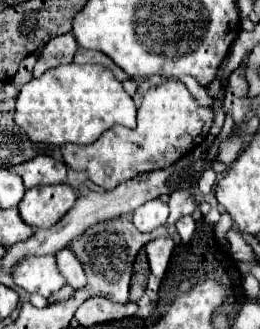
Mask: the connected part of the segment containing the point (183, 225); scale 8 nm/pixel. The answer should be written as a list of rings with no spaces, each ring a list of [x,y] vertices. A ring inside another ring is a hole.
[[[184,217],[184,219],[180,219],[180,221],[176,223],[176,231],[178,231],[182,243],[188,243],[188,241],[192,239],[194,229],[196,229],[196,223],[194,223],[192,217]]]

